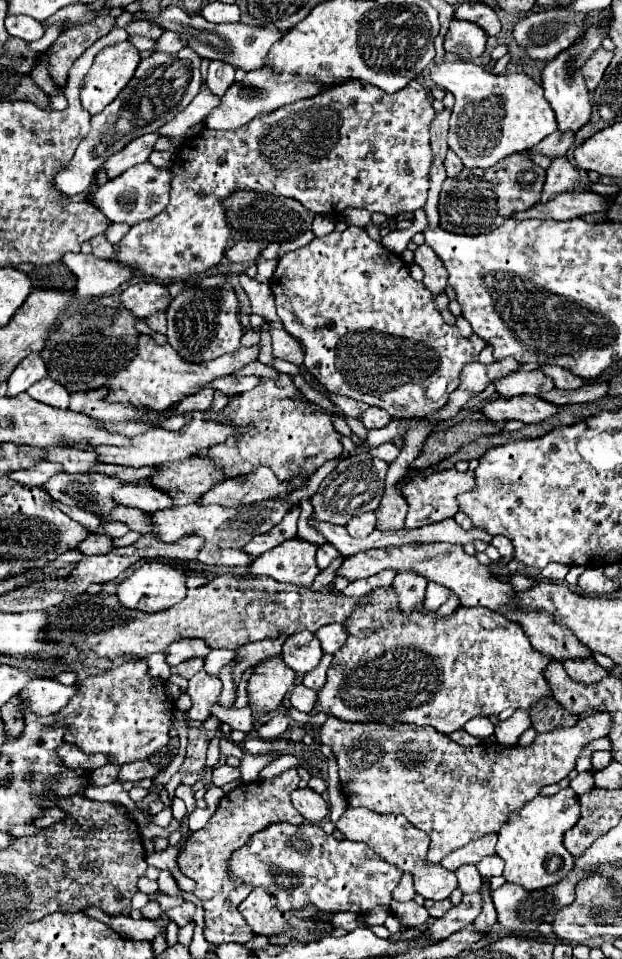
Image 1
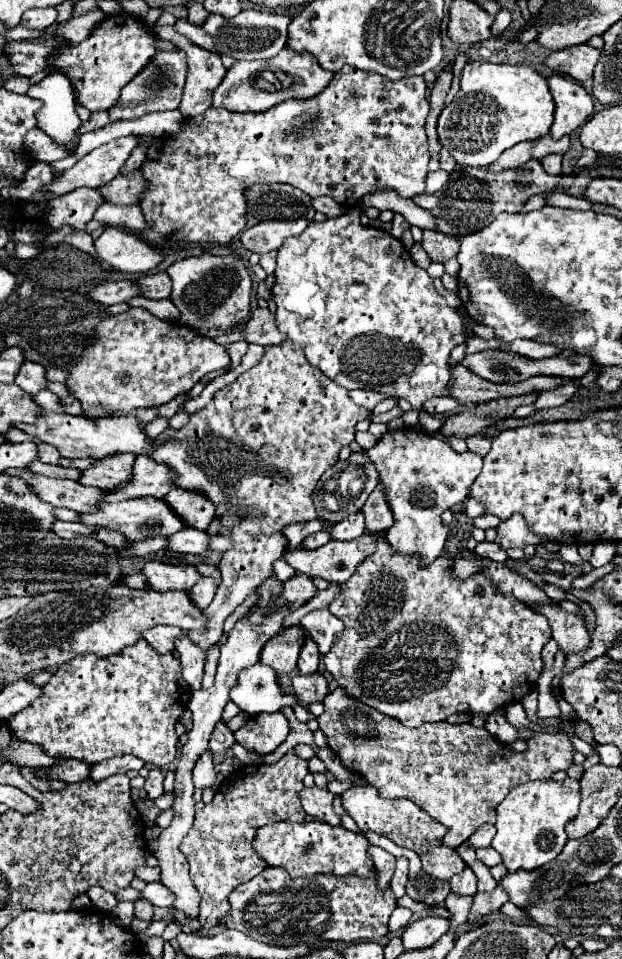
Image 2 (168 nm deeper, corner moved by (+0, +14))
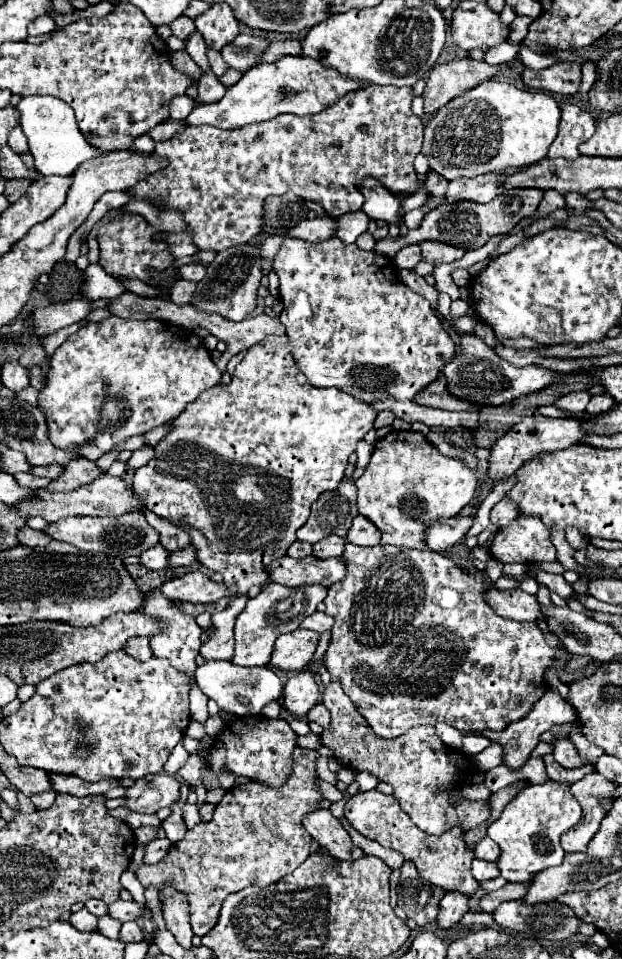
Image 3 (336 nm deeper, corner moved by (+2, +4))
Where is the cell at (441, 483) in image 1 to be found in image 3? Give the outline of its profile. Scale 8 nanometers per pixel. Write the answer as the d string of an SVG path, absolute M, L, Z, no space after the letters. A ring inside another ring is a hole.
M410 430L410 432L390 432L388 436L376 442L364 474L356 480L356 488L358 488L358 498L356 498L358 514L368 518L380 530L382 534L380 544L428 550L428 546L424 544L426 524L436 518L456 516L474 498L478 480L476 480L476 472L470 470L464 462L454 460L450 456L442 456L426 440L424 434Z

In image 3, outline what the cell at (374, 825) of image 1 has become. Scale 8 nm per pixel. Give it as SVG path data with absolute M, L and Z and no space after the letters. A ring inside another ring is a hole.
M378 790L358 792L352 796L346 804L346 818L348 822L366 838L378 842L384 848L392 848L404 856L404 860L414 862L418 874L432 882L434 886L440 886L444 892L460 892L468 898L472 898L478 890L478 882L474 880L470 872L470 862L474 860L474 848L470 848L464 840L462 828L452 828L446 834L430 836L418 828L414 828L414 822L410 816L400 808L398 800L394 796L386 796Z

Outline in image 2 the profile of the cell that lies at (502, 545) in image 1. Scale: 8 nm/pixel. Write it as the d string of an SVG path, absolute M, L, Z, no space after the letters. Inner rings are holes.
M512 514L512 518L500 522L500 526L496 528L498 536L496 542L508 550L508 548L524 548L528 544L544 544L550 552L558 552L558 542L548 542L544 538L538 538L536 534L530 532L526 520L520 514Z

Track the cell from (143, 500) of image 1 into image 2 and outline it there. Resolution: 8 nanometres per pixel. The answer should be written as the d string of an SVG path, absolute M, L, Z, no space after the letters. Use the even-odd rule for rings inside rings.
M112 454L92 468L82 472L80 482L86 486L96 486L96 488L106 488L106 490L116 490L118 486L126 486L128 478L132 474L132 466L136 458L130 458L134 454Z

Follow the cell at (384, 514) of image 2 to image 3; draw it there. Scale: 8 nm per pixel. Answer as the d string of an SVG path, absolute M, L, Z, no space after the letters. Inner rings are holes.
M356 516L352 520L352 528L346 534L346 540L352 544L360 544L360 546L374 546L374 544L380 544L380 532L378 528L374 528L370 520Z

